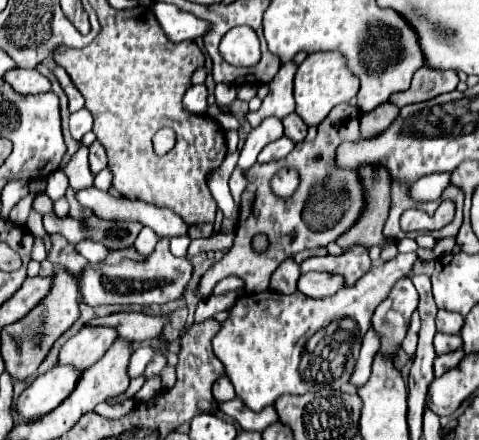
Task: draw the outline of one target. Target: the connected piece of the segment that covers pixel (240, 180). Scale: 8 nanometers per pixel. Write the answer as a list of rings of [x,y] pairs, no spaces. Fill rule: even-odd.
[[[238,166],[234,168],[234,172],[232,172],[228,184],[230,184],[232,198],[234,198],[236,206],[238,206],[238,204],[240,204],[240,196],[242,196],[242,192],[244,192],[244,188],[246,188],[246,178],[244,178],[244,174],[242,174],[242,170],[240,170]]]

